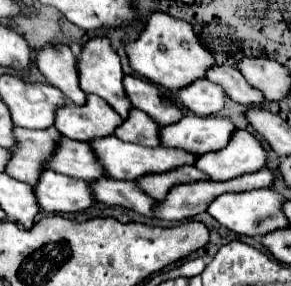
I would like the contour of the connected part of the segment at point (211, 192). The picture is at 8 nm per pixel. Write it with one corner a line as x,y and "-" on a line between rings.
260,169
256,173
248,173
244,177
234,177
232,181
192,181
192,183
180,183
176,187
172,187
168,191
168,195
162,201
154,203
154,215
158,219
166,219
166,221
186,221
202,211
206,211
208,203
222,195
222,193
240,193
240,191
248,191
248,189
260,189
260,187
270,187
272,185
272,171
270,169

